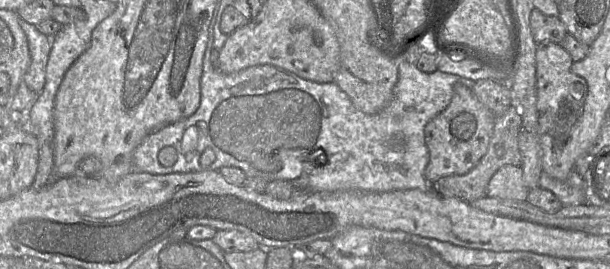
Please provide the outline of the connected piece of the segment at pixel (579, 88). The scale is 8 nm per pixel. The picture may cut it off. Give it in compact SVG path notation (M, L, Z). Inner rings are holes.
M558 43L538 44L535 59L539 117L549 107L557 113L558 107L568 101L580 104L581 110L588 86L584 78L571 72L570 54Z

